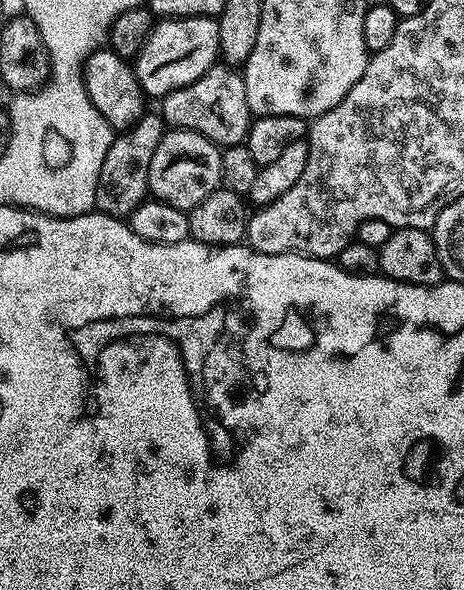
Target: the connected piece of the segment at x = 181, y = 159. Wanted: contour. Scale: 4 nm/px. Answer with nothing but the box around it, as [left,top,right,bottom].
[148,130,222,213]

